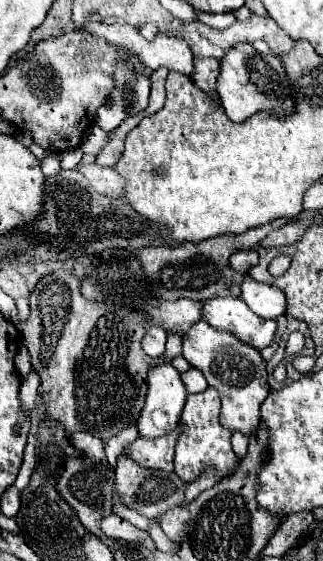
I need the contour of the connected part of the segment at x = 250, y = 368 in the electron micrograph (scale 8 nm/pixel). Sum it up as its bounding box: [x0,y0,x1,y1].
[182,320,270,436]

